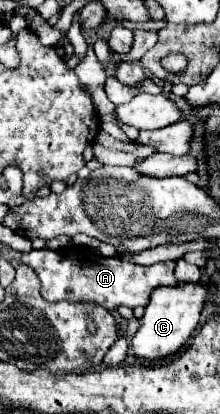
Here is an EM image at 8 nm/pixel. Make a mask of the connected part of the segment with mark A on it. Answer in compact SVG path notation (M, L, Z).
M68 248L68 250L30 250L22 254L22 262L28 264L42 282L42 296L46 302L90 302L102 306L106 310L116 310L120 306L136 308L146 306L154 288L158 286L174 286L174 260L158 262L152 266L140 266L118 256L104 258L92 250Z

